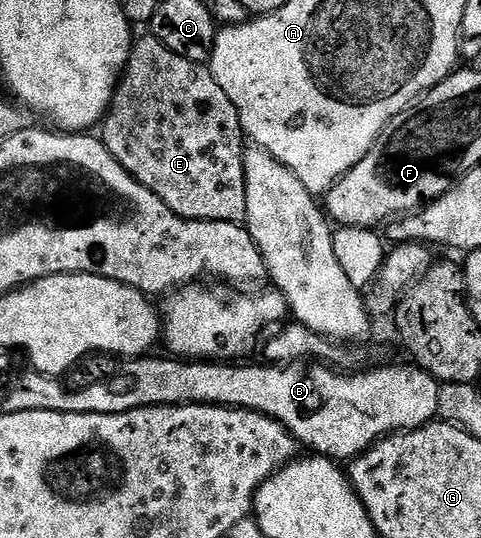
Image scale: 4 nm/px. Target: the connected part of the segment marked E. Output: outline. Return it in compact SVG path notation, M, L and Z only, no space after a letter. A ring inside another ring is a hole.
M145 38L133 44L126 70L114 89L110 107L100 124L102 142L108 153L124 165L126 172L160 197L172 213L185 219L245 224L248 201L242 147L244 132L236 105L228 101L228 93L220 89L209 66L188 61L188 57L180 57L180 53L172 53L172 49L158 39Z

